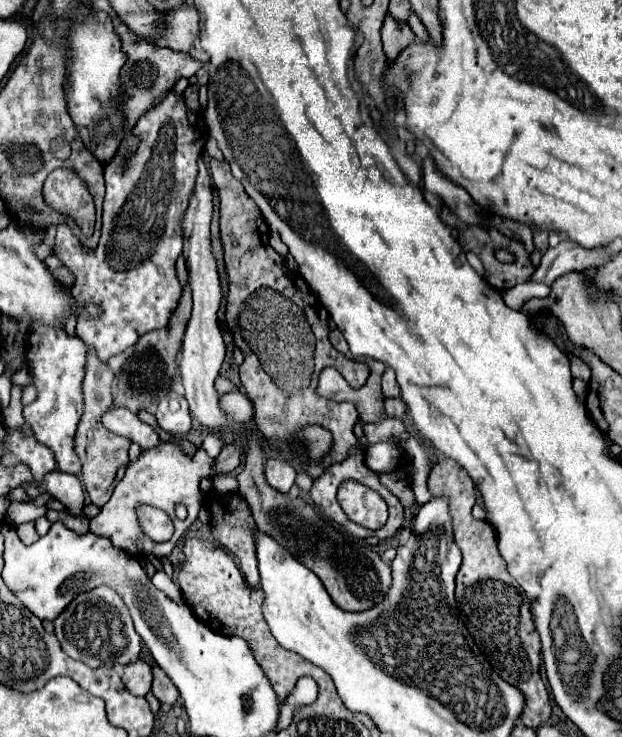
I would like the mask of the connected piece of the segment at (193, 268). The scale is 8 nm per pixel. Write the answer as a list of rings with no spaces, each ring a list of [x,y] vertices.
[[[203,159],[198,161],[198,179],[196,179],[196,189],[190,199],[186,217],[184,217],[184,257],[186,257],[186,267],[190,271],[188,283],[192,287],[192,297],[194,297],[194,307],[192,315],[184,333],[182,341],[182,359],[180,359],[180,373],[182,373],[182,383],[186,389],[186,399],[190,405],[190,413],[194,419],[198,419],[204,427],[222,433],[228,427],[228,417],[224,415],[220,407],[220,395],[214,389],[214,381],[218,377],[222,359],[224,359],[224,339],[218,327],[218,307],[222,299],[222,289],[220,289],[220,279],[218,279],[218,269],[214,255],[210,251],[210,217],[212,217],[212,187],[210,187],[210,173]]]

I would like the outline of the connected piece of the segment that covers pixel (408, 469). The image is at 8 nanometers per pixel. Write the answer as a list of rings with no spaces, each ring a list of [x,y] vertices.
[[[405,457],[394,471],[380,473],[380,483],[400,499],[404,509],[410,509],[414,505],[416,499],[410,487],[412,483],[412,461],[410,459]]]

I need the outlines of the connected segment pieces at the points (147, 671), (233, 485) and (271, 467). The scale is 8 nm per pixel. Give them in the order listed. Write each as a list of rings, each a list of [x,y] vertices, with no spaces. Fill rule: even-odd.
[[[138,659],[136,663],[130,663],[124,667],[122,681],[132,695],[144,697],[152,687],[152,667],[146,661]]]
[[[218,475],[212,479],[212,483],[220,495],[236,495],[238,493],[238,481],[230,475]]]
[[[268,459],[266,463],[266,479],[272,487],[276,487],[282,493],[288,493],[296,479],[296,469],[282,459]]]

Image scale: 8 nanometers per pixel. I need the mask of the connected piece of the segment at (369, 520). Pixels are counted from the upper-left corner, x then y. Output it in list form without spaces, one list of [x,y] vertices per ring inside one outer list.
[[[344,483],[340,487],[340,507],[350,521],[366,529],[382,529],[388,519],[386,501],[360,483]]]

